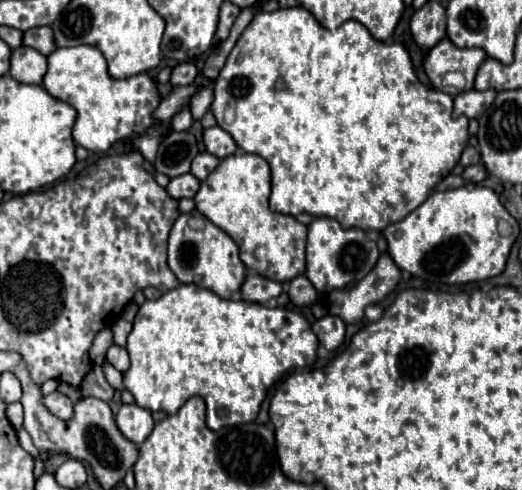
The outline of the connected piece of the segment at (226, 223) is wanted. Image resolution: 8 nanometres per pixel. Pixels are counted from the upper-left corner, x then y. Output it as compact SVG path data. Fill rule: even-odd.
M234 153L228 155L220 161L220 165L202 181L194 201L196 209L210 219L216 227L226 231L234 243L240 249L240 259L246 265L246 269L256 271L258 275L272 279L272 281L290 281L298 275L304 275L304 249L306 249L306 235L308 227L296 221L292 215L282 215L282 213L272 213L268 207L268 197L270 197L270 167L260 155L250 155L250 153Z

